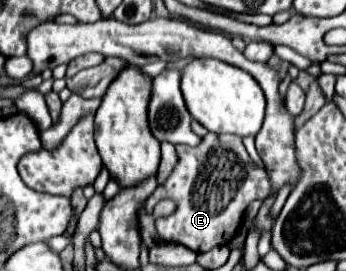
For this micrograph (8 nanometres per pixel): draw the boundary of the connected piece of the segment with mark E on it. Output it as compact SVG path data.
M207 133L197 147L179 145L179 163L165 181L163 187L157 187L145 203L145 211L151 213L155 203L161 199L171 199L177 203L177 211L169 217L155 219L157 233L165 243L179 243L195 253L205 253L217 245L227 245L237 231L245 209L255 199L267 197L267 173L253 163L241 137L235 135L217 135Z

